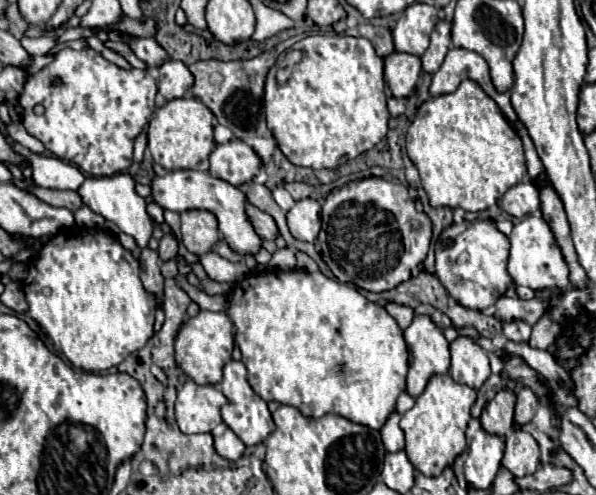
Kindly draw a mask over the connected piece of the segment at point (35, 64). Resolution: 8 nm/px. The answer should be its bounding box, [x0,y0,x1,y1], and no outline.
[24,56,55,75]

